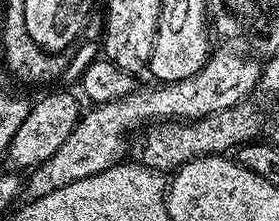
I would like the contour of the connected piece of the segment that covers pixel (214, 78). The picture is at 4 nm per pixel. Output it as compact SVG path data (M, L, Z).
M229 51L226 55L214 54L205 62L203 69L195 73L195 77L187 77L178 83L152 85L146 91L138 89L119 101L98 103L89 109L93 111L86 110L75 129L71 129L71 137L67 137L67 141L63 141L63 145L47 157L47 161L28 172L29 179L27 175L23 183L24 198L47 197L47 193L55 193L55 189L63 189L63 185L71 185L71 181L83 181L83 177L95 177L95 173L111 169L126 158L125 150L128 147L130 150L131 136L154 121L202 119L250 98L257 90L262 64L256 58L245 55L237 51Z

